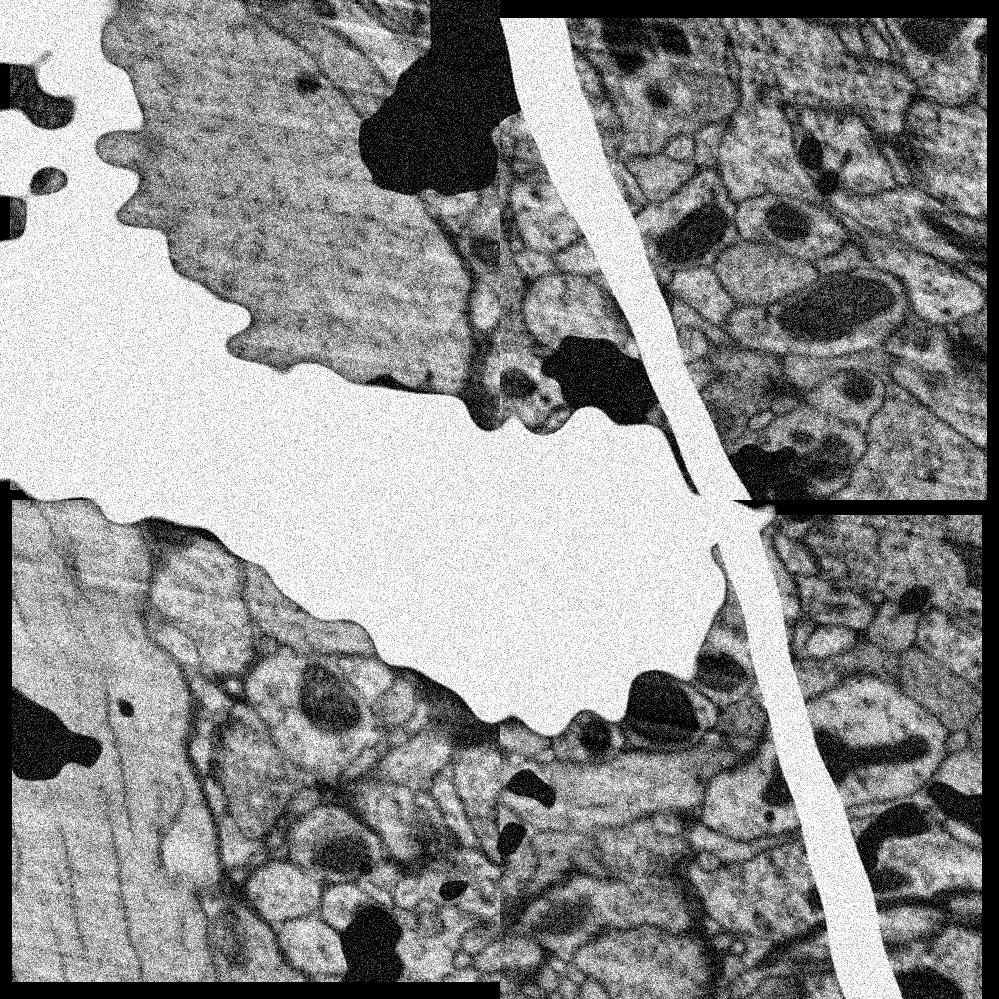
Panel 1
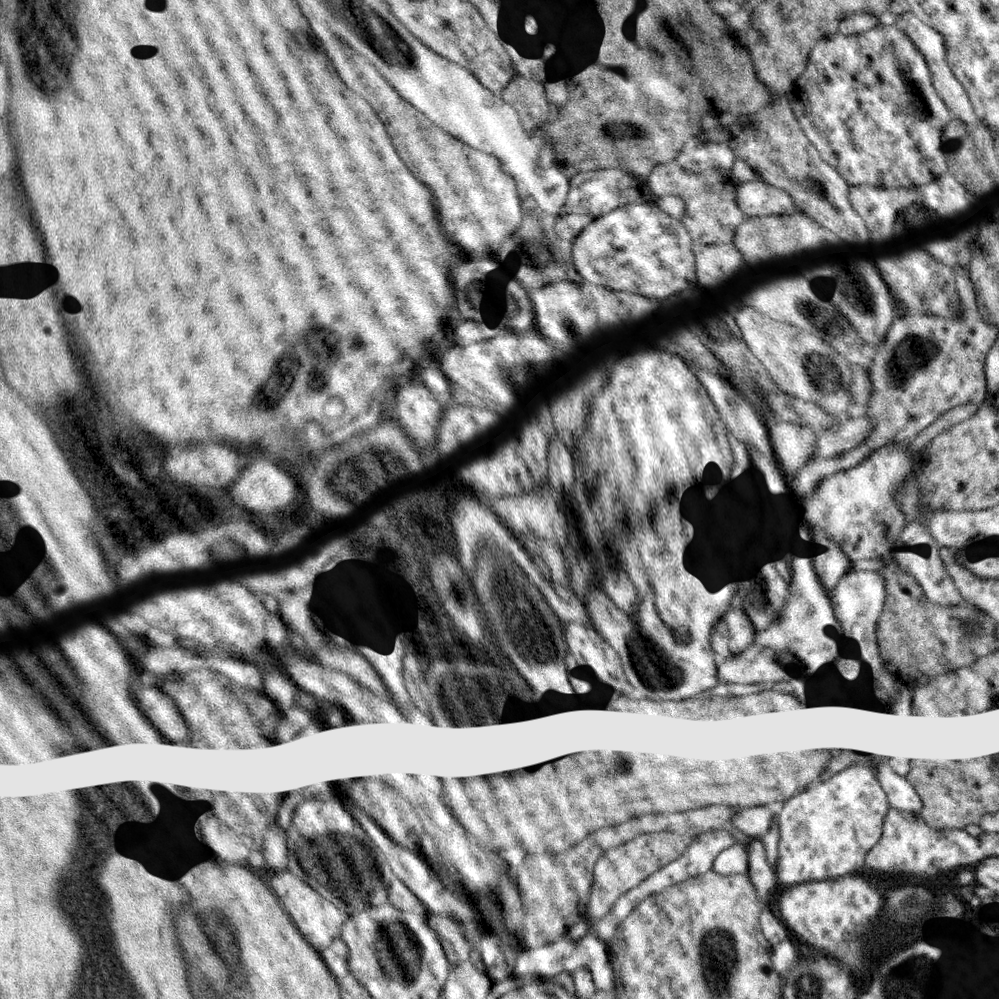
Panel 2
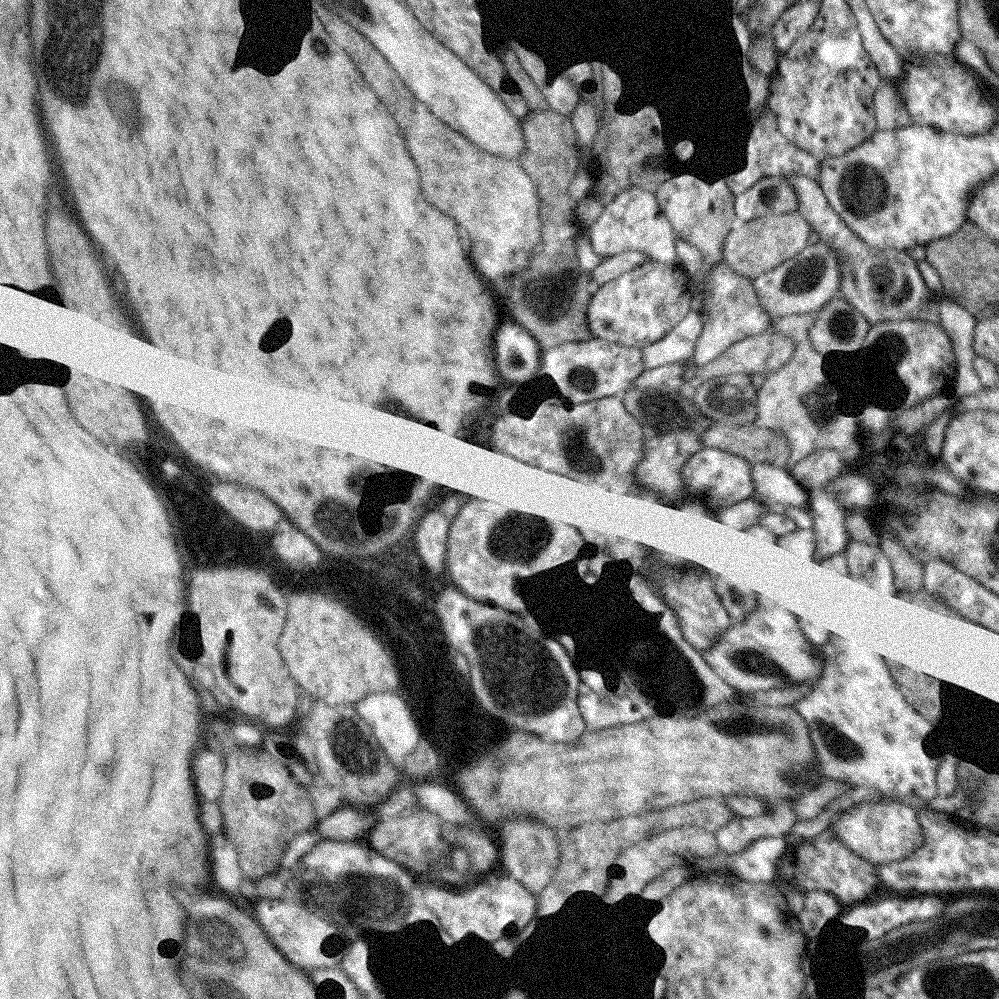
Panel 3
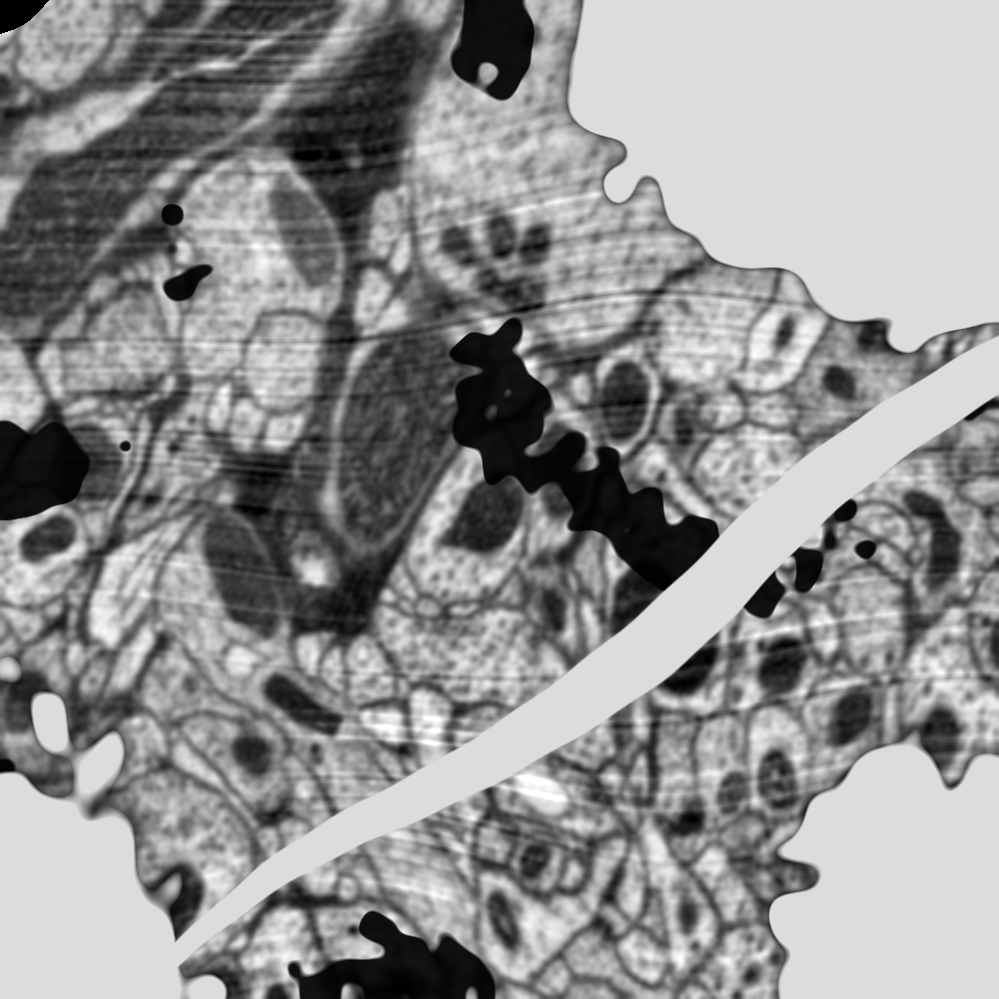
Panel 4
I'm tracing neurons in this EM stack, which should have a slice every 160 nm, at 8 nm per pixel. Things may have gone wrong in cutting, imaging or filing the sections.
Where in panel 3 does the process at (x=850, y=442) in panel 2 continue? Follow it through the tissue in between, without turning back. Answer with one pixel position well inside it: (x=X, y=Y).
(x=814, y=471)

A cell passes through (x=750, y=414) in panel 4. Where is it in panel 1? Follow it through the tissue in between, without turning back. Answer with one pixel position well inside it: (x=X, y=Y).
(x=550, y=213)

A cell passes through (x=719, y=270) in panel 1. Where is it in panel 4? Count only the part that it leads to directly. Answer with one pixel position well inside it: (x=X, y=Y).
(x=875, y=608)

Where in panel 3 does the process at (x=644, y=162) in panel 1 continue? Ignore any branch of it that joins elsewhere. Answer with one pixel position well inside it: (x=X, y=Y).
(x=698, y=206)

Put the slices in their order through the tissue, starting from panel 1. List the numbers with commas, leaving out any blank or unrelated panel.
1, 3, 2, 4

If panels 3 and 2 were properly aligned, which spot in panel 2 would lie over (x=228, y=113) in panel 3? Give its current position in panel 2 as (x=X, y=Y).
(x=215, y=123)

